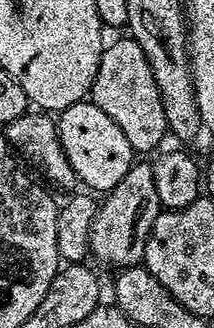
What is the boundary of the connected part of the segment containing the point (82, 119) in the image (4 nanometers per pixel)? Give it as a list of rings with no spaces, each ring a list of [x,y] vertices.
[[[89,99],[76,102],[57,113],[56,123],[60,144],[64,146],[64,154],[75,177],[81,183],[83,180],[88,187],[95,188],[90,189],[95,193],[111,192],[116,182],[120,182],[120,178],[124,178],[124,174],[128,174],[128,170],[136,162],[135,150],[129,145],[120,126],[116,126],[116,122],[112,122],[112,118],[108,118],[108,114],[104,114],[104,110],[100,110],[100,106]]]

